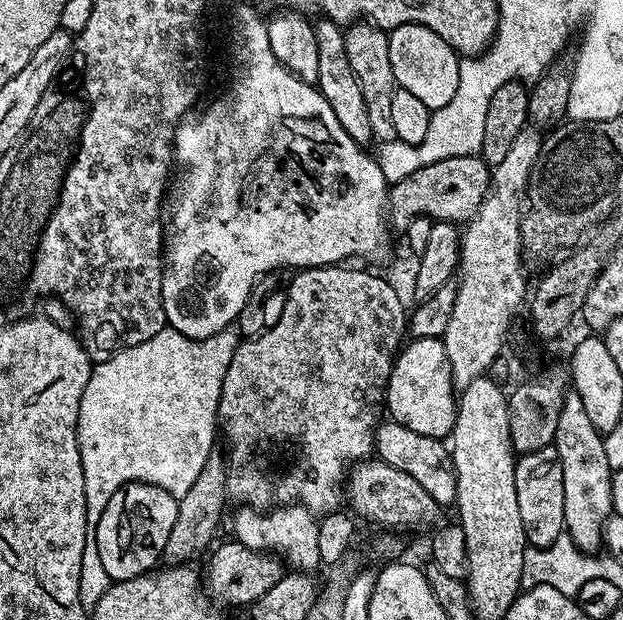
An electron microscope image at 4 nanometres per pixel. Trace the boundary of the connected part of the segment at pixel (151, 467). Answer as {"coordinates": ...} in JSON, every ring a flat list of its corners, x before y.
{"coordinates":[[165,328,157,332,157,336,149,336,149,340,141,340,141,344,133,344,129,348,119,350,104,360,94,363,89,384,85,384,85,392,81,396,81,408,77,416,77,440,81,452,81,468,85,476,85,500,87,501,87,529,94,532,97,524,103,519,105,508,109,500,115,494,120,493,129,482,149,482,160,486,165,492,169,492,176,500,183,498,185,492,197,480,201,468,205,468,205,460,216,449,217,419,219,417,219,401,221,400,221,384,225,384,225,372,229,372,229,360,233,360,233,352,241,341,240,335,234,329,228,328,217,332,208,338,190,338,181,332]]}

